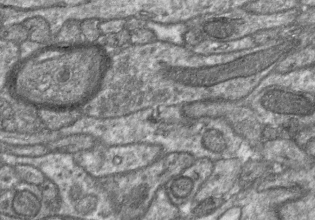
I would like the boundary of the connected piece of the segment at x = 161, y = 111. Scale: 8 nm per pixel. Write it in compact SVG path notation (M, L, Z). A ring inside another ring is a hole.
M183 105L152 106L125 116L115 118L95 118L82 115L74 123L59 129L60 138L75 134L88 134L97 139L98 144L106 146L146 143L159 145L163 154L186 152L195 159L207 158L212 162L227 157L244 157L246 141L238 135L223 118L200 117L189 118L183 112ZM211 129L222 133L226 142L226 153L211 151L203 144L204 134Z

